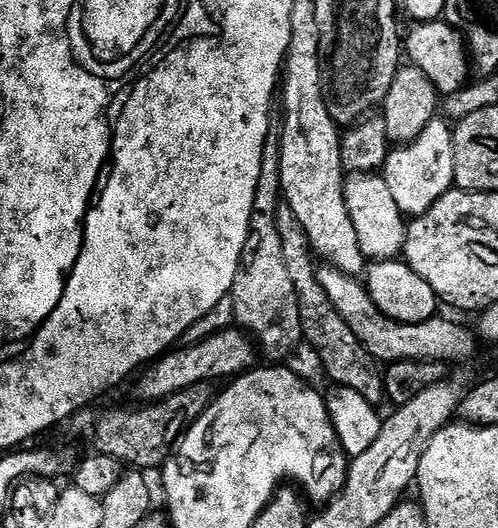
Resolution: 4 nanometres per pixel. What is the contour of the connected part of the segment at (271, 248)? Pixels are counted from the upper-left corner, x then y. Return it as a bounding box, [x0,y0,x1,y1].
[231,128,303,360]

